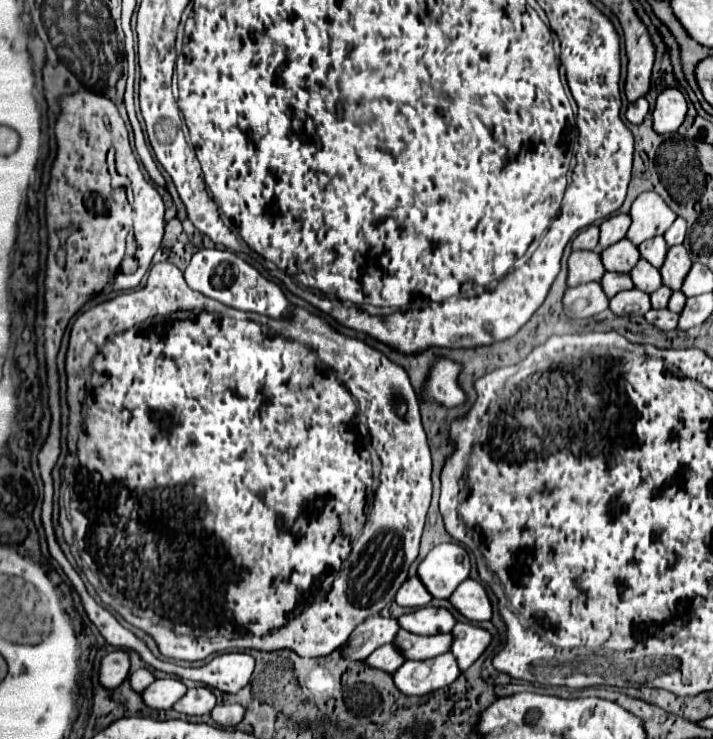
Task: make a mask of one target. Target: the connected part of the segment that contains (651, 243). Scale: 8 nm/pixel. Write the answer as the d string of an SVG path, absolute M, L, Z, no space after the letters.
M663 236L645 240L645 242L641 242L637 248L639 248L641 258L645 258L645 260L647 260L649 264L653 264L655 268L661 266L661 262L665 260L665 254L667 254L667 246L665 246Z

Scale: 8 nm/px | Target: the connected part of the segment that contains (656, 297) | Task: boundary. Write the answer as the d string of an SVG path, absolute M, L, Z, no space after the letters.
M661 286L659 290L651 292L651 308L667 308L667 300L669 300L671 290L667 286Z

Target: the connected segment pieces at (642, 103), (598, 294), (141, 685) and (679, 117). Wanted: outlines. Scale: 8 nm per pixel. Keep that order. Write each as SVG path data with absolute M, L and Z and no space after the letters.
M639 98L637 102L629 104L625 116L627 116L627 120L629 120L631 124L641 124L647 112L649 112L649 102L647 102L645 98Z
M599 282L569 288L563 296L563 308L569 318L591 318L609 308L609 300Z
M141 668L141 670L133 672L127 680L129 680L129 686L131 686L133 692L141 692L141 690L145 690L145 686L149 686L155 678L153 678L153 674L151 674L149 670Z
M667 88L659 94L655 110L653 110L653 130L657 134L677 132L687 114L685 96L677 88Z

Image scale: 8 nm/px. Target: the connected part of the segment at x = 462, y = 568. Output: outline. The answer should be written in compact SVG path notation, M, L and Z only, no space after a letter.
M439 544L419 564L417 576L433 598L449 598L453 590L469 576L471 562L463 546Z

